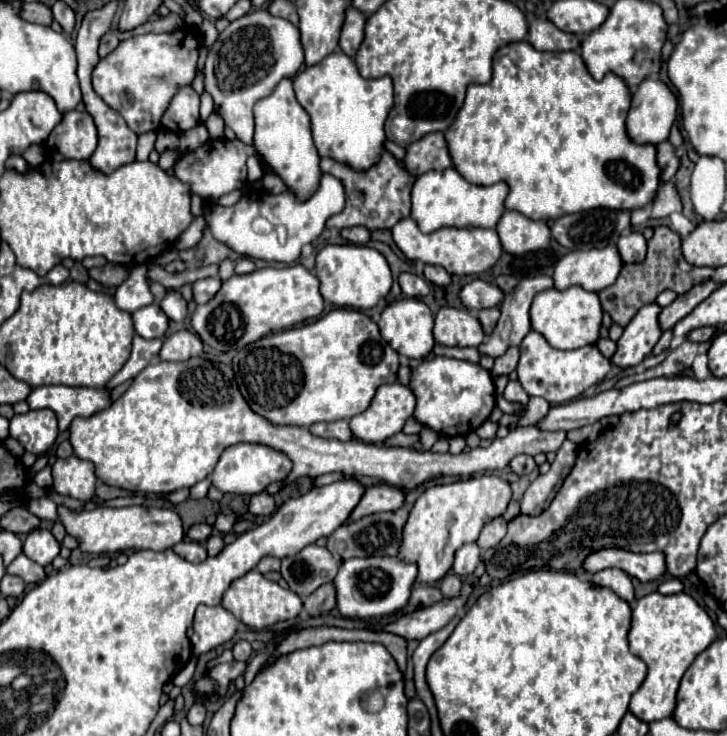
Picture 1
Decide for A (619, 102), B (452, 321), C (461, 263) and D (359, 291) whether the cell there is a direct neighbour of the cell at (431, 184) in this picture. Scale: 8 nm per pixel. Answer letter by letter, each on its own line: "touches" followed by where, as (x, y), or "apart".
A: touches (485, 185)
B: apart
C: touches (447, 226)
D: apart

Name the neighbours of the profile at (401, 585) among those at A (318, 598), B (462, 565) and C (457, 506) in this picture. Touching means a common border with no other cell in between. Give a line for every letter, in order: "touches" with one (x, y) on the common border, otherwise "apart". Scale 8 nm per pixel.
A: touches (335, 595)
B: apart
C: touches (410, 563)

